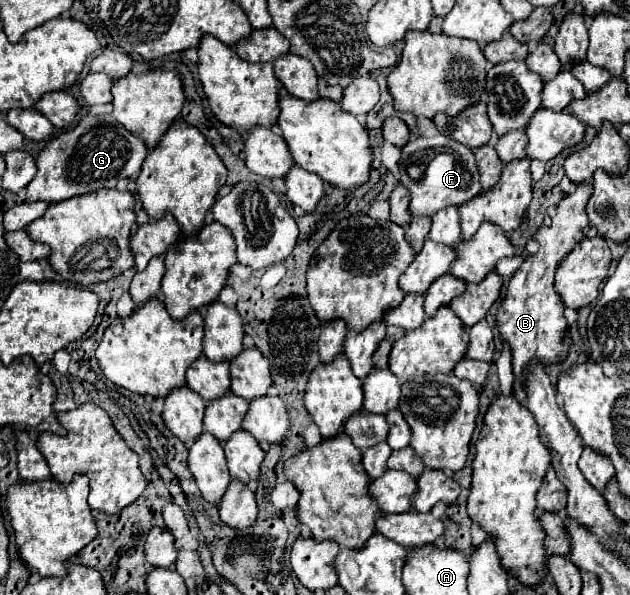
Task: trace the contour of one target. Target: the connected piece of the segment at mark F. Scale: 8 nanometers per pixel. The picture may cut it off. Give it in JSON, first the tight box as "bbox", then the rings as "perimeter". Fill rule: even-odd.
{"bbox":[399,136,481,216],"perimeter":[[[415,136],[401,148],[399,182],[409,190],[409,210],[417,216],[433,216],[447,206],[459,206],[481,192],[475,156],[449,136]]]}

